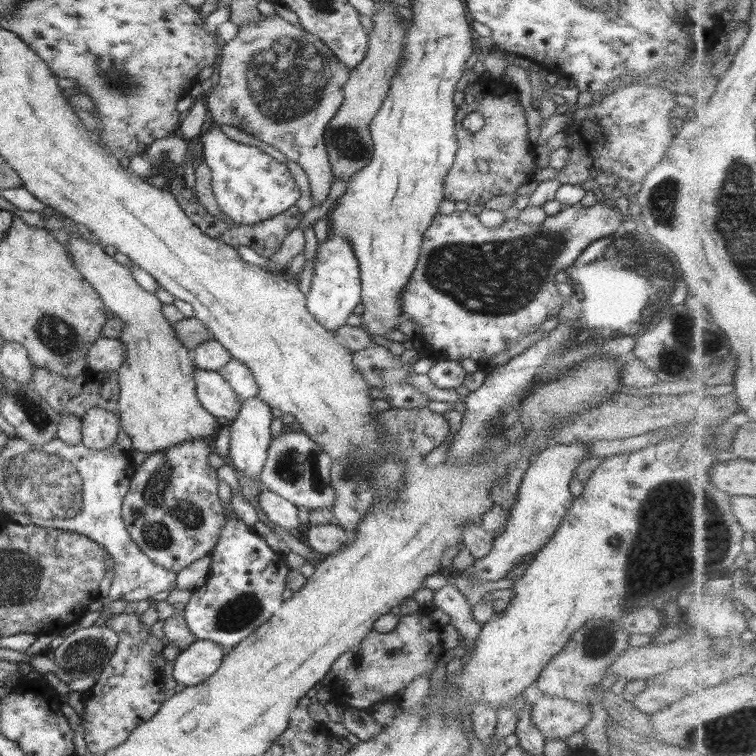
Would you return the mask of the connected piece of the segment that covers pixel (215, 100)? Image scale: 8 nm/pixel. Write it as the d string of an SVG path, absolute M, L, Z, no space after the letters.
M274 15L272 17L262 16L262 19L258 23L252 23L248 25L240 25L238 27L238 35L229 41L224 48L222 48L222 63L220 64L220 72L218 72L218 84L213 86L210 92L203 98L207 104L207 110L212 114L212 118L216 123L228 124L228 126L236 126L238 130L244 130L246 134L252 134L254 138L274 146L276 150L280 150L282 154L285 154L288 159L296 164L299 164L306 176L308 177L308 182L310 184L310 194L313 206L320 206L324 204L325 200L328 198L330 184L332 184L332 168L330 168L329 154L326 150L324 133L330 119L338 112L340 106L343 102L343 87L349 79L349 70L338 61L338 58L332 51L324 45L317 37L304 31L304 29L295 28L290 22L286 22L280 18L279 15Z

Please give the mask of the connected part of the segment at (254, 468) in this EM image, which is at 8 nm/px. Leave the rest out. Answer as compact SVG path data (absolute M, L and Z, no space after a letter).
M257 396L243 401L240 412L229 427L229 455L228 462L234 468L238 477L246 476L251 480L259 478L265 467L268 449L271 443L270 423L274 416L270 413L270 406L262 402Z

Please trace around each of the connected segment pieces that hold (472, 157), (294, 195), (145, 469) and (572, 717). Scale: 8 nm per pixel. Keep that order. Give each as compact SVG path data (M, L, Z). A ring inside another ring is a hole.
M480 84L465 89L464 102L456 113L455 137L459 147L453 168L446 176L445 200L483 206L494 196L516 192L522 184L532 179L537 172L535 146L528 140L524 113L519 94L512 86L500 96L492 92L486 94L486 88ZM471 112L480 112L485 120L485 125L476 133L470 133L462 127L462 120Z
M214 128L202 135L204 163L212 171L212 190L215 199L218 202L220 210L229 216L236 225L253 225L257 222L264 222L269 218L282 214L300 198L300 187L292 178L290 170L285 164L280 164L271 155L264 153L261 149L255 146L246 145L236 142L228 137L220 128Z
M188 440L148 454L148 459L135 469L129 491L124 496L121 516L130 538L154 565L176 574L209 555L218 544L220 530L226 524L226 514L219 499L217 470L208 462L208 455L213 450L213 443L208 440Z
M544 694L536 703L531 706L532 722L534 726L545 736L545 740L564 740L567 741L575 732L580 732L592 716L591 707L581 704L581 702L574 702L567 698L558 698L553 696L550 698Z

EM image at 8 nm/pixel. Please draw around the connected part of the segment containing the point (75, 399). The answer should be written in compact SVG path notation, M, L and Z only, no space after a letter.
M33 366L31 384L35 391L57 412L69 412L84 418L89 408L99 406L112 414L119 414L119 394L121 391L118 371L96 372L90 368L80 376L60 376L49 370Z

